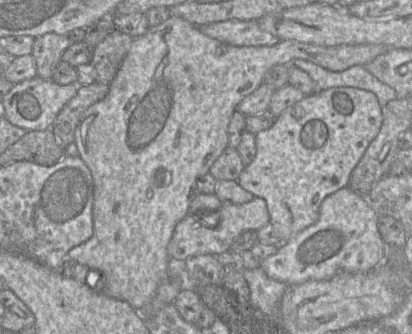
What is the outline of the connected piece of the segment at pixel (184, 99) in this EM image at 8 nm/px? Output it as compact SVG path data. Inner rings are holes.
M170 16L166 21L162 22L161 24L159 24L156 27L153 28L149 28L148 31L137 38L134 38L130 49L128 51L128 53L126 54L125 58L123 59L117 73L116 76L114 77L114 79L112 80L112 82L109 84L109 91L107 93L107 95L105 96L105 98L103 98L102 100L92 104L91 106L89 106L86 111L82 114L82 116L80 117L79 123L76 127L75 130L75 143L77 145L77 150L78 150L78 157L80 157L83 162L87 165L87 167L90 169L92 177L93 177L93 183L94 183L94 194L93 194L93 235L92 237L72 248L68 254L67 254L67 260L71 260L77 264L83 264L86 266L89 266L91 268L97 269L99 271L101 271L104 276L105 276L105 286L104 286L104 294L106 294L107 296L114 298L114 299L118 299L118 300L122 300L125 301L127 303L129 303L129 305L133 308L135 308L137 311L145 311L148 306L151 304L151 302L153 301L153 299L155 298L158 288L161 285L161 283L166 280L169 276L170 276L170 272L173 268L173 266L178 266L179 264L174 264L172 262L172 260L170 259L168 252L167 252L167 246L172 238L174 229L176 227L176 225L186 216L188 215L188 208L189 205L192 201L192 199L194 198L194 196L196 195L196 193L198 193L197 188L196 188L196 182L197 180L203 176L204 174L208 173L210 170L210 167L212 166L212 164L216 161L216 159L222 154L222 152L229 146L228 145L228 126L231 120L231 117L233 115L233 113L235 112L235 110L237 110L237 106L238 104L242 101L243 98L245 98L247 95L251 94L252 92L254 92L257 88L259 88L264 81L264 77L265 74L267 73L267 71L269 69L271 69L273 66L276 65L290 65L292 63L292 61L294 61L295 59L301 59L301 60L305 60L305 61L309 61L315 65L318 65L328 71L331 72L342 72L345 71L353 66L362 66L365 67L367 64L369 64L370 62L372 62L374 59L376 59L378 56L386 53L389 49L384 45L372 45L372 44L365 44L365 45L342 45L342 46L336 46L336 47L324 47L324 46L317 46L317 45L312 45L312 44L308 44L308 43L300 43L297 41L292 41L292 40L286 40L286 41L279 41L277 44L272 45L272 46L233 46L230 44L226 44L223 43L219 40L213 39L211 37L206 36L205 34L203 34L198 26L195 26L191 23L189 23L188 21L186 21L183 18L180 17L175 17L175 16Z

